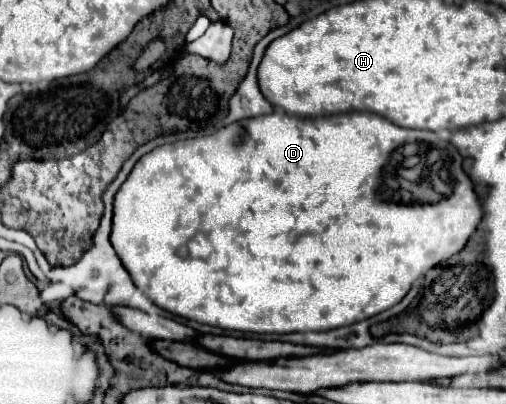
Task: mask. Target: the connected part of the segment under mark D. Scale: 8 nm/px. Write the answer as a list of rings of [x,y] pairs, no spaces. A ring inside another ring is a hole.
[[[276,109],[276,111],[274,111],[274,113],[268,113],[268,115],[258,115],[258,117],[252,117],[252,119],[242,119],[242,121],[236,121],[236,123],[232,123],[232,125],[226,125],[226,127],[224,127],[224,129],[220,129],[220,131],[216,131],[216,133],[212,133],[212,135],[206,135],[206,137],[196,137],[196,139],[184,139],[184,141],[176,141],[176,143],[170,143],[170,145],[162,145],[162,147],[156,147],[156,149],[154,149],[154,151],[150,151],[150,153],[148,153],[148,155],[144,155],[144,157],[142,157],[142,159],[140,159],[140,161],[138,161],[138,163],[136,163],[136,167],[134,167],[134,169],[132,169],[132,173],[130,173],[130,175],[128,175],[128,179],[126,179],[126,181],[124,181],[124,185],[122,185],[122,187],[120,187],[120,191],[118,191],[118,193],[116,193],[116,199],[114,199],[114,219],[112,219],[112,245],[114,245],[114,247],[116,247],[116,253],[118,253],[118,255],[120,255],[120,261],[122,261],[122,263],[124,263],[124,267],[126,267],[126,271],[128,271],[128,273],[130,273],[130,275],[132,275],[132,279],[134,279],[134,283],[136,283],[136,285],[138,285],[138,287],[140,287],[140,289],[142,289],[142,291],[144,291],[144,293],[146,293],[146,295],[148,295],[148,299],[152,299],[152,303],[156,303],[156,305],[158,305],[158,307],[160,307],[160,309],[166,309],[166,311],[170,311],[170,313],[174,313],[174,315],[180,315],[180,317],[184,317],[184,319],[192,319],[192,321],[198,321],[198,323],[206,323],[206,325],[214,325],[214,327],[222,327],[222,329],[232,329],[232,331],[244,331],[244,333],[294,333],[294,331],[328,331],[328,329],[336,329],[336,327],[344,327],[344,325],[352,325],[352,323],[358,323],[358,321],[364,321],[364,319],[368,319],[368,317],[374,317],[374,315],[378,315],[378,313],[382,313],[382,311],[386,311],[386,309],[390,309],[390,307],[394,307],[394,305],[396,305],[396,303],[400,303],[400,301],[402,301],[402,299],[404,299],[404,295],[406,295],[406,293],[408,293],[408,289],[410,289],[410,285],[412,285],[412,283],[414,283],[414,281],[416,281],[416,279],[418,279],[418,277],[420,277],[420,275],[424,275],[424,273],[426,273],[426,271],[428,271],[428,269],[432,269],[432,267],[436,267],[436,265],[440,265],[440,263],[444,263],[444,261],[446,261],[446,259],[450,259],[450,257],[452,257],[452,255],[456,255],[456,253],[458,253],[458,251],[462,251],[462,249],[464,249],[464,245],[466,245],[466,241],[468,241],[468,239],[470,239],[470,235],[472,235],[472,233],[474,233],[474,231],[476,231],[476,227],[478,227],[478,223],[480,223],[480,221],[482,221],[482,215],[484,215],[484,213],[482,213],[482,207],[480,207],[480,203],[478,203],[478,197],[476,197],[476,193],[474,193],[474,185],[472,185],[472,179],[470,179],[470,177],[468,177],[468,175],[466,175],[466,171],[464,171],[464,169],[462,169],[462,157],[460,157],[460,153],[458,153],[458,151],[456,151],[456,147],[454,147],[454,145],[452,145],[452,143],[450,143],[450,141],[444,141],[444,139],[440,139],[440,137],[436,137],[436,133],[432,133],[432,131],[416,131],[416,129],[404,129],[404,127],[398,127],[398,125],[394,125],[394,123],[390,123],[390,121],[388,121],[388,119],[384,119],[384,117],[380,117],[380,115],[376,115],[376,113],[340,113],[340,115],[328,115],[328,117],[294,117],[294,115],[288,115],[288,113],[286,113],[286,111],[282,111],[282,109]],[[404,141],[422,141],[422,143],[424,143],[424,145],[426,145],[426,151],[424,151],[424,147],[422,147],[422,153],[424,153],[424,155],[420,155],[420,163],[418,163],[418,165],[416,165],[416,167],[410,167],[410,169],[408,169],[408,167],[406,167],[406,169],[404,169],[404,167],[402,167],[402,165],[398,165],[398,163],[394,163],[394,161],[392,161],[392,155],[394,155],[394,151],[396,151],[396,149],[398,149],[398,147],[402,147],[402,145],[404,145]],[[388,169],[392,169],[392,171],[394,171],[394,173],[400,173],[400,175],[398,175],[398,177],[396,177],[396,175],[394,175],[394,177],[392,177],[392,179],[388,179]]]

